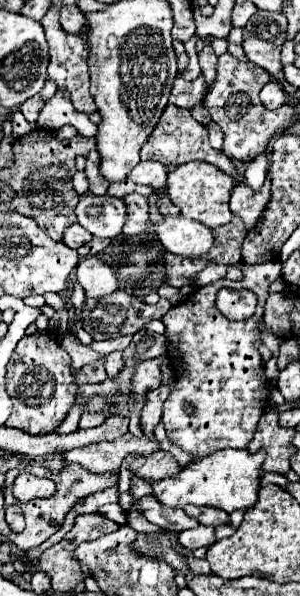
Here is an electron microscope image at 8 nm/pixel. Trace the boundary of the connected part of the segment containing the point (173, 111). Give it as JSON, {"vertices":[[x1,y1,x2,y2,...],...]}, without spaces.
{"vertices":[[169,104,163,110,153,134,141,146,141,160,157,160,157,162,163,162,165,166,171,166,171,168,177,168,179,164,185,164,185,162,191,162,191,160,201,160,201,162,209,162,209,164,217,166,219,170,223,170,225,174,229,174,235,180,241,178,237,166,221,150,215,150,209,144,207,128,203,124,199,124,187,108,179,108,179,106,173,106,173,104]]}

